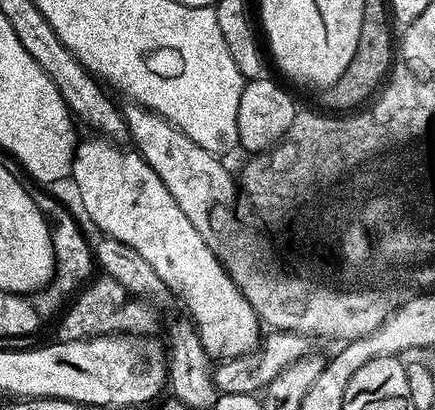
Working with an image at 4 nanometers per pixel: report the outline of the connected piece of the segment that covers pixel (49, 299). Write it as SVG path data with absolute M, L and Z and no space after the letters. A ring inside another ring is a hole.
M36 183L27 186L30 199L34 199L34 203L38 203L38 211L42 211L42 215L48 221L48 230L52 233L54 259L56 260L56 270L52 276L52 282L44 286L38 294L38 300L40 300L38 309L41 314L47 315L48 312L52 312L56 315L69 304L70 299L76 297L93 280L94 249L90 241L88 245L79 223L68 214L67 207L59 205L44 189L47 188Z

